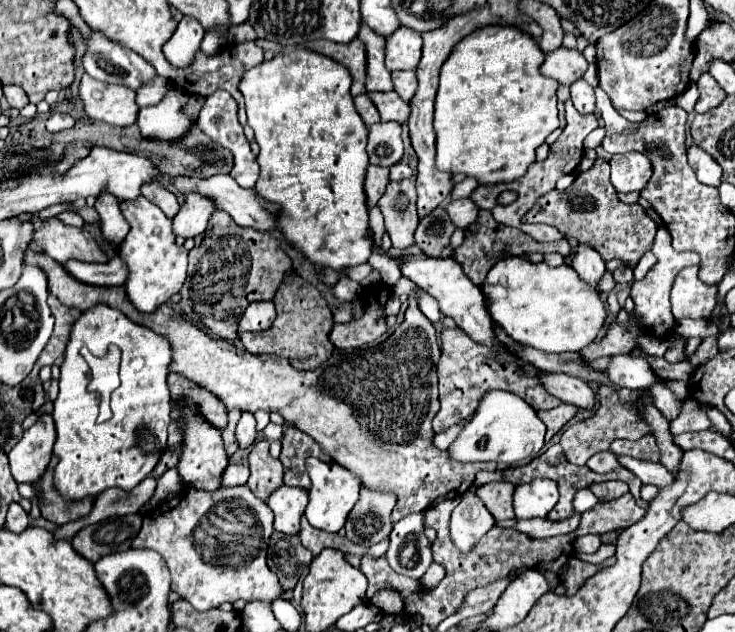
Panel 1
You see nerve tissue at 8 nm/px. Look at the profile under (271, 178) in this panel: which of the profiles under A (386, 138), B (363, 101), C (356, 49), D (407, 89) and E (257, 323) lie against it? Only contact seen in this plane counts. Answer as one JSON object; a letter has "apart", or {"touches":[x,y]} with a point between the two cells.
{"A":{"touches":[366,146]},"B":{"touches":[358,113]},"C":{"touches":[336,61]},"D":"apart","E":"apart"}

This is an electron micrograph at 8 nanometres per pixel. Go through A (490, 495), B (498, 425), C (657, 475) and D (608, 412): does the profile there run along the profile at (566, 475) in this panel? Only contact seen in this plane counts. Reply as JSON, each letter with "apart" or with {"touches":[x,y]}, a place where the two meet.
{"A":{"touches":[509,482]},"B":{"touches":[525,461]},"C":{"touches":[631,473]},"D":{"touches":[567,459]}}

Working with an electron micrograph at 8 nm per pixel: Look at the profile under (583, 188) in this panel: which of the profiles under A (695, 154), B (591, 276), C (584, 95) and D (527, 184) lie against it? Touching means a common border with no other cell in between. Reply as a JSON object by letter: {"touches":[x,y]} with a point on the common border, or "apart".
{"A":"apart","B":{"touches":[594,249]},"C":"apart","D":{"touches":[532,206]}}

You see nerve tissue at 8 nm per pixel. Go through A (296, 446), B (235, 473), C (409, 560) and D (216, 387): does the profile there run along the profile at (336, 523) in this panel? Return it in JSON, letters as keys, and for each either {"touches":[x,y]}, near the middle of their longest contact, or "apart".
{"A":{"touches":[308,472]},"B":"apart","C":"apart","D":{"touches":[349,470]}}

